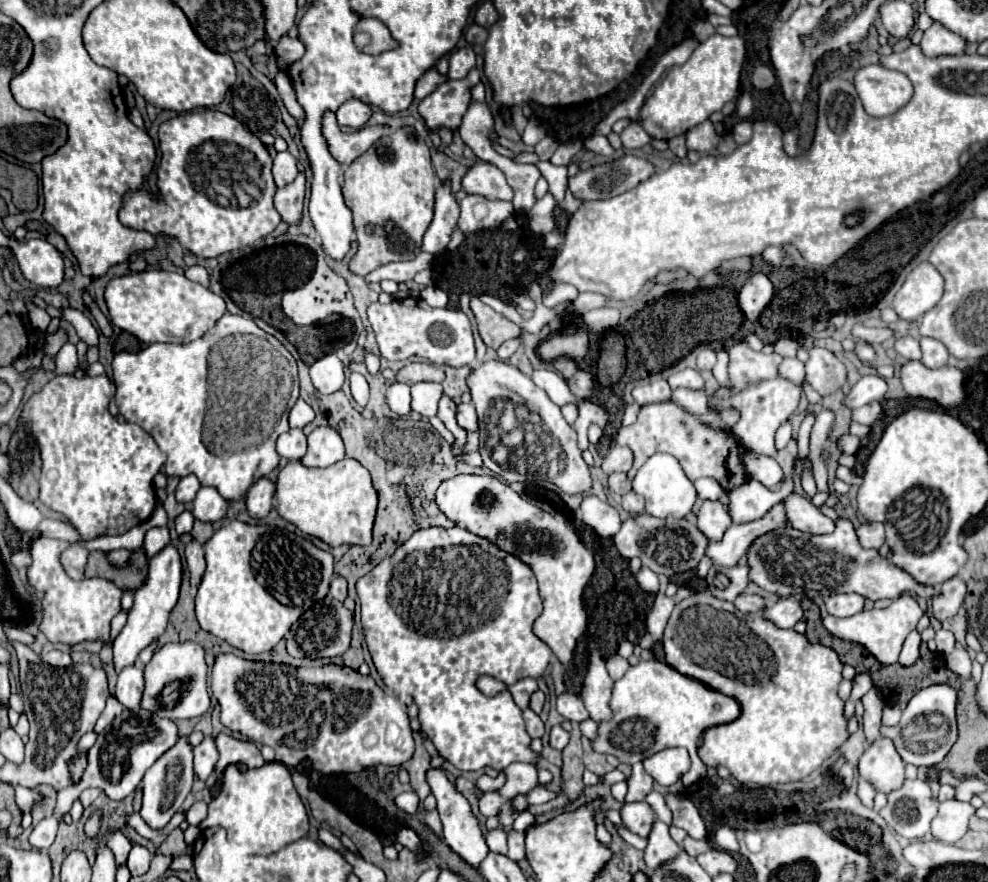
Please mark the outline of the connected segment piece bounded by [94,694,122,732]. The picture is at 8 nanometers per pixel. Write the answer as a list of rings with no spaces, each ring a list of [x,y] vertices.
[[[110,694],[110,698],[106,700],[106,708],[104,708],[104,712],[102,712],[102,716],[98,718],[98,722],[96,722],[96,732],[102,732],[104,730],[104,726],[108,726],[118,714],[122,712],[122,706],[120,706],[120,702]]]

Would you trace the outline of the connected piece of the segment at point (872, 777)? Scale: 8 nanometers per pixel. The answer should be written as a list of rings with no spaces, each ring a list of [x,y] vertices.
[[[890,738],[874,740],[858,762],[860,776],[874,784],[876,790],[892,792],[898,790],[904,782],[904,760],[894,748]]]

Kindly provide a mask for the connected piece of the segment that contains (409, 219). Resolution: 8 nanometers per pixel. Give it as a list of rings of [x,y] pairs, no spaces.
[[[412,126],[378,138],[344,170],[342,194],[354,214],[358,236],[358,250],[350,262],[352,272],[366,276],[388,262],[412,260],[420,254],[422,236],[434,216],[434,182],[430,150]]]

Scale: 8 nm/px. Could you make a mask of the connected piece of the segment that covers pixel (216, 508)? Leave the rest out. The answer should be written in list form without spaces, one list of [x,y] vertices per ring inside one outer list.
[[[200,488],[194,498],[194,518],[200,522],[218,522],[226,516],[228,502],[216,492],[216,488]]]

